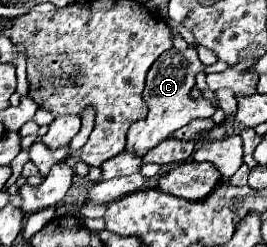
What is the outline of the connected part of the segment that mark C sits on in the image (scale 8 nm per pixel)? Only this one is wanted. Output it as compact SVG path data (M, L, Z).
M175 47L165 51L149 69L147 83L143 89L143 99L149 105L149 115L143 121L135 121L127 133L127 151L135 151L137 155L145 155L151 147L165 141L173 131L181 129L193 119L211 117L215 113L215 105L209 99L201 99L195 103L189 91L195 87L195 77L203 71L205 65L197 57L197 49L189 47L187 51L177 51Z

